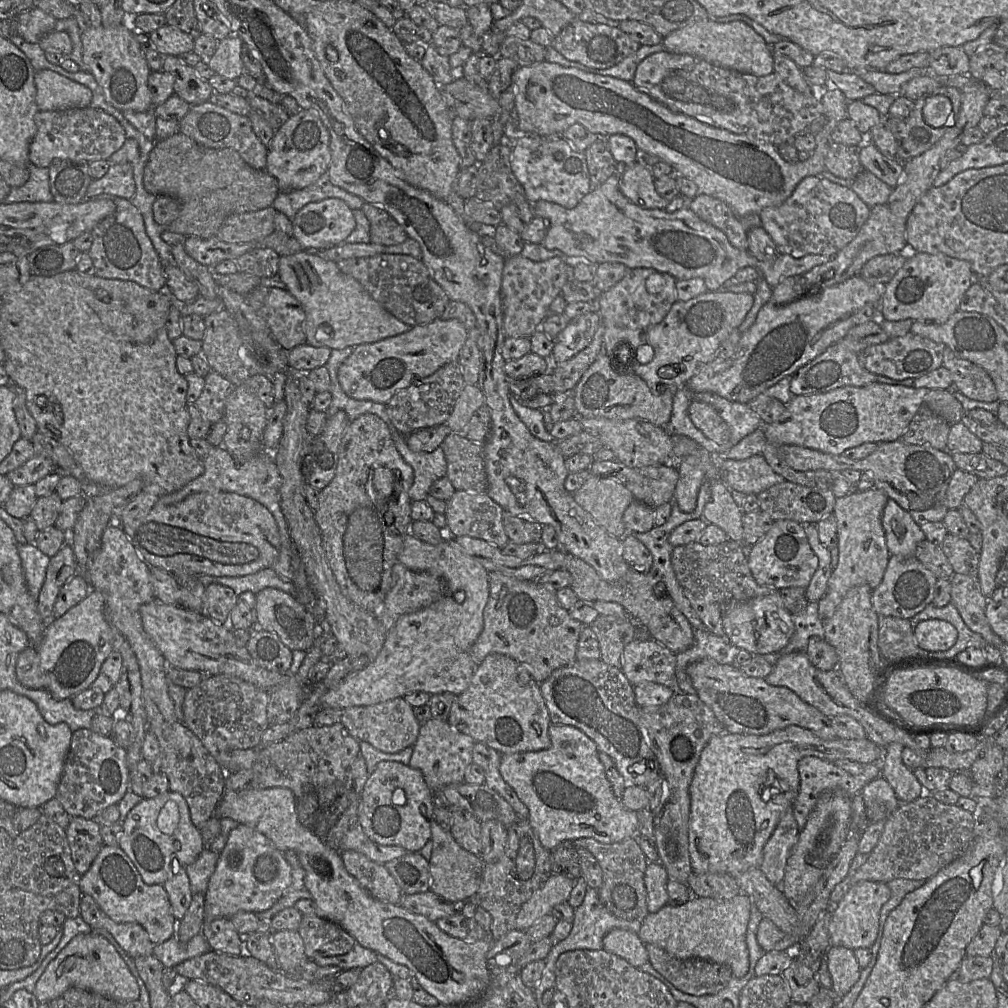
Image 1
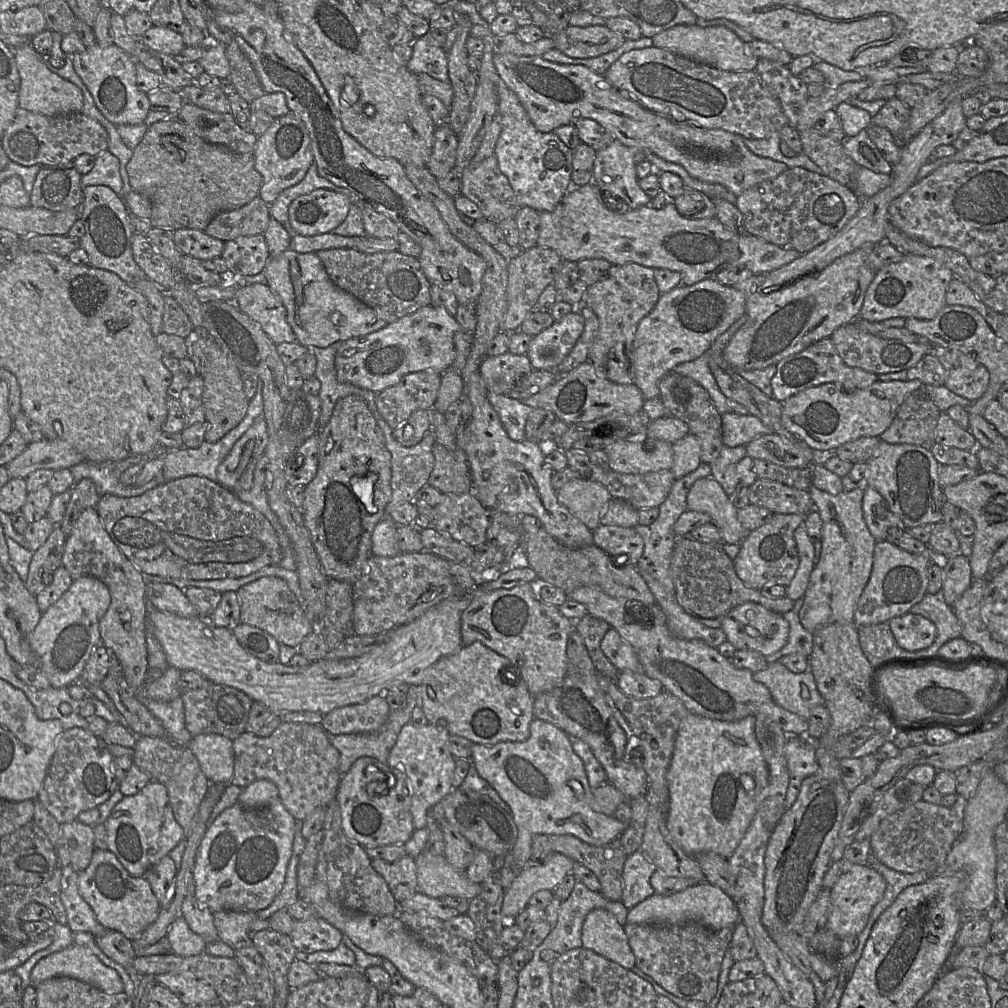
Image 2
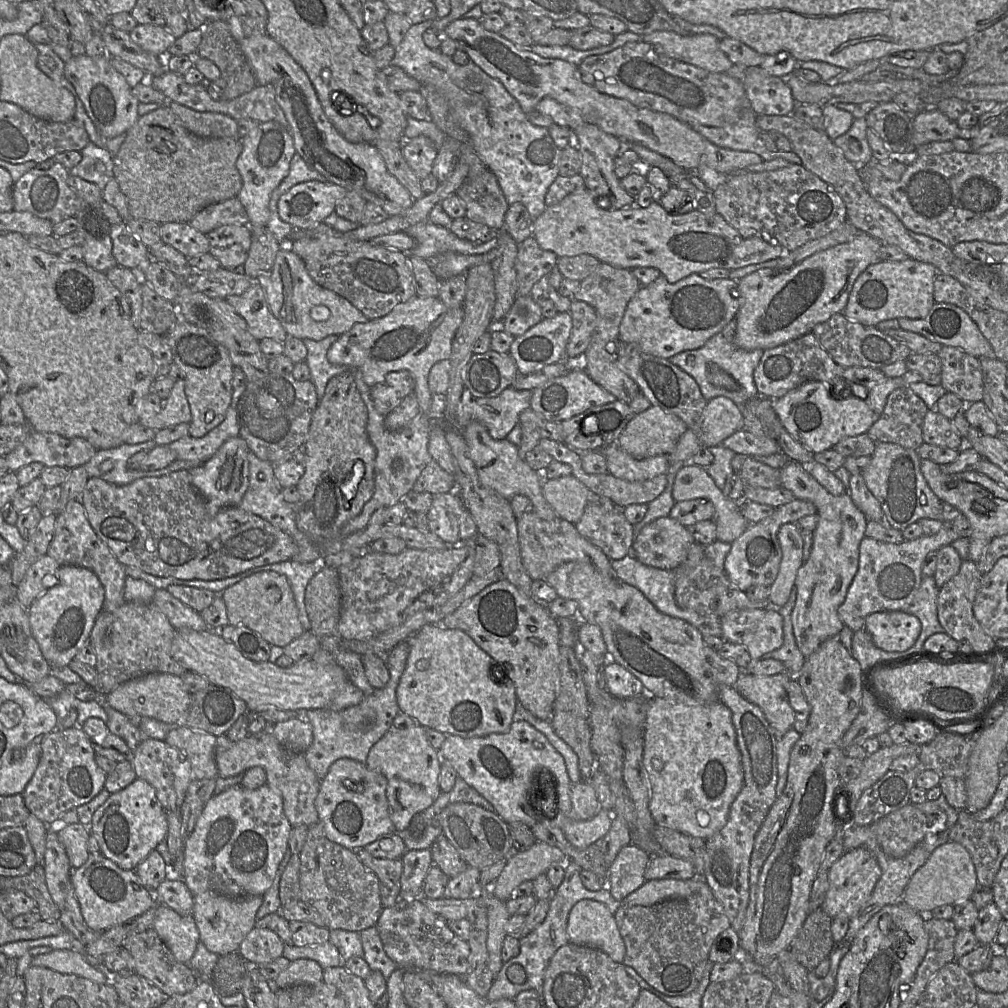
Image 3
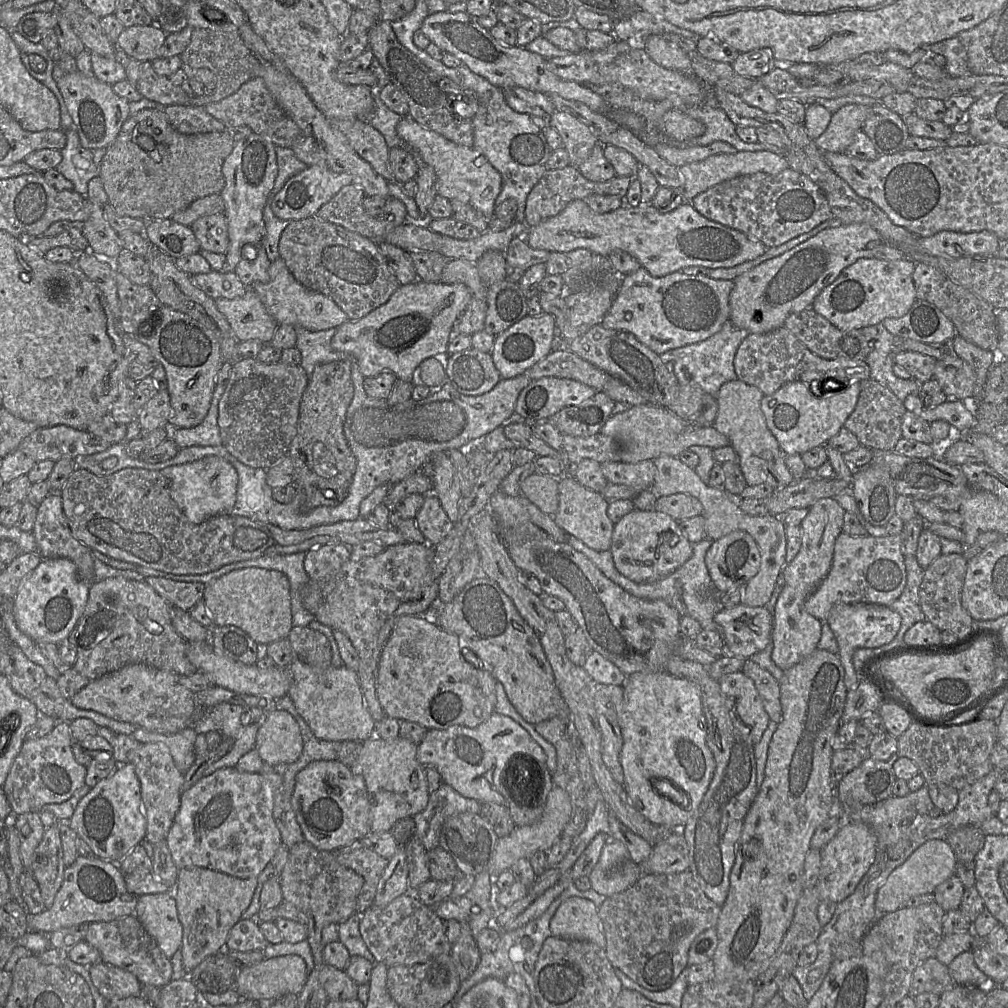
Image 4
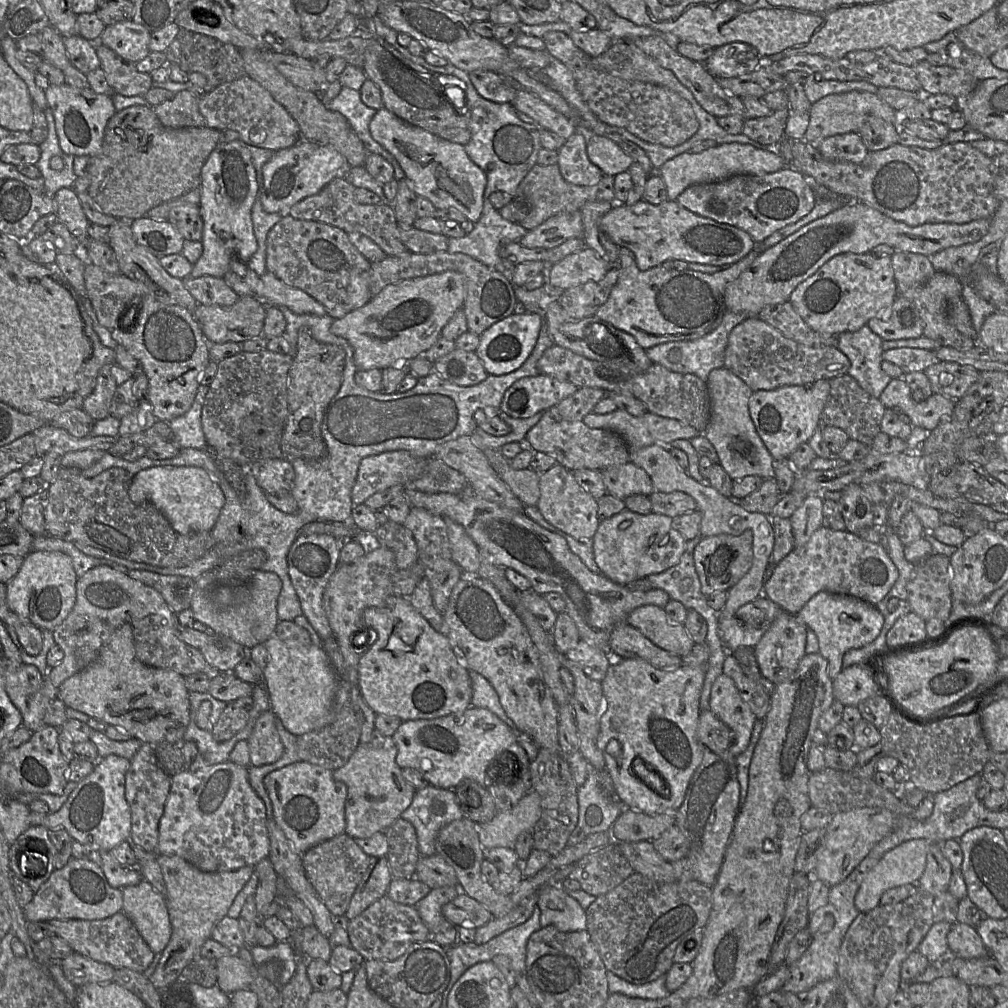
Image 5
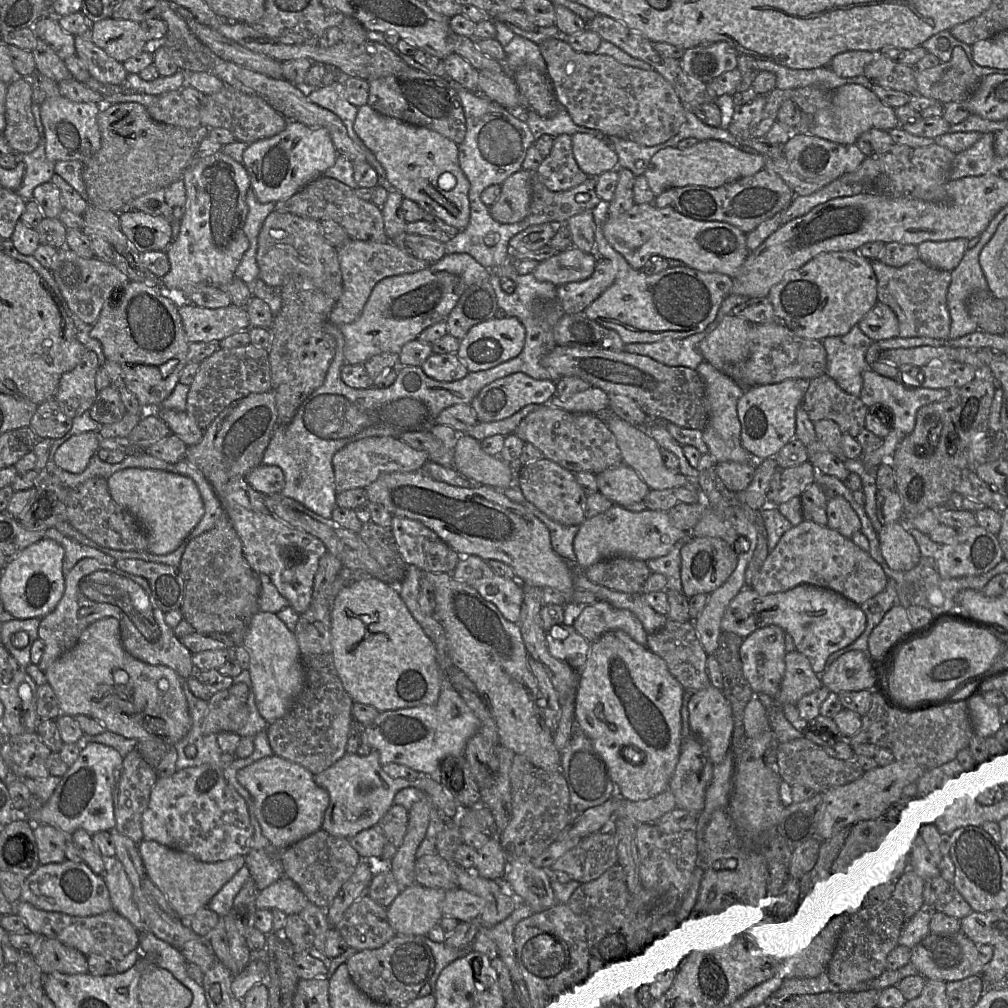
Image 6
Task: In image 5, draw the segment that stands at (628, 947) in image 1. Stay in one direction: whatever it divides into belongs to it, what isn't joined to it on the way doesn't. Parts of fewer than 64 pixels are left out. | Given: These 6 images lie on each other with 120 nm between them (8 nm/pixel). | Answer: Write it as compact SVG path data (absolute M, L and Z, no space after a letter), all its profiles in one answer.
M546 884L536 892L538 896L537 907L540 910L540 923L542 927L554 926L562 932L587 930L587 917L585 909L573 897L569 896L561 884Z

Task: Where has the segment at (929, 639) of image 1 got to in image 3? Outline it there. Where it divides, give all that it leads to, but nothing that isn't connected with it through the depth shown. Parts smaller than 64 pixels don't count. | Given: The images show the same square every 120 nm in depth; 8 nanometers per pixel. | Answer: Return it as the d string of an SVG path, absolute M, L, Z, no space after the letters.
M902 611L875 612L865 618L864 629L871 635L876 647L888 652L903 652L914 646L921 632L920 620Z

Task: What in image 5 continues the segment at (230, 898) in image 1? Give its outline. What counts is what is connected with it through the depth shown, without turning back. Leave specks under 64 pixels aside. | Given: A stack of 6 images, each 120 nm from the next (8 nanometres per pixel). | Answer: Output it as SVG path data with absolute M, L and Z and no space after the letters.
M226 761L171 776L171 788L159 822L157 853L179 856L206 872L254 867L269 855L264 801L249 782L248 768Z

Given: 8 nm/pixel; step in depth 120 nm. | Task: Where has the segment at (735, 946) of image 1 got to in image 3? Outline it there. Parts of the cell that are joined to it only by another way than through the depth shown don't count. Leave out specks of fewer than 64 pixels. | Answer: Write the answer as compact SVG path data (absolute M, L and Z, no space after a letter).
M695 877L689 880L647 880L641 887L630 893L622 904L651 906L664 900L684 899L695 894L715 899L708 884L701 877Z

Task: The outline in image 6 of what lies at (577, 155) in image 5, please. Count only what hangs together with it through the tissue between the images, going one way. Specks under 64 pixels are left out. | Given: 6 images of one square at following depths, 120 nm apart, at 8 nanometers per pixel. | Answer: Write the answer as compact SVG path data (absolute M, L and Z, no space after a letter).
M568 134L554 137L550 154L544 157L535 173L537 179L553 192L569 190L590 178L577 164Z

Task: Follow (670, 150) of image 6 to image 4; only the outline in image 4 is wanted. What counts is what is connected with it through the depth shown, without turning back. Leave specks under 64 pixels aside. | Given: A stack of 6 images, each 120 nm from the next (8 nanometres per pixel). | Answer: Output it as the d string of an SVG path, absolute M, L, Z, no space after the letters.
M737 151L734 154L716 154L708 158L695 161L679 167L680 173L685 179L681 190L685 202L691 200L707 189L732 178L755 173L778 174L789 168L789 163L782 155L764 151Z

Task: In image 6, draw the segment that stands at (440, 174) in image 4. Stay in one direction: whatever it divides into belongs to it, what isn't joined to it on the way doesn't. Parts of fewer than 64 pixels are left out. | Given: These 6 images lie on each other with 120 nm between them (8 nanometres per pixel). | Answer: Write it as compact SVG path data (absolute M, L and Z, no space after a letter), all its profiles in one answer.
M367 104L358 107L353 128L380 162L386 179L395 190L401 192L405 198L415 201L425 212L441 218L459 231L467 227L470 220L470 183L459 164L458 144L436 131L380 114Z

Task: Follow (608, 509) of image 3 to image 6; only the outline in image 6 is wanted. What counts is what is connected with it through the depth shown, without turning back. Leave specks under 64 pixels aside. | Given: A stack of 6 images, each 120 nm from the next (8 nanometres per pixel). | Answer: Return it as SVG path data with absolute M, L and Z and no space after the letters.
M542 457L522 465L516 476L516 486L527 501L552 520L565 526L580 526L585 521L584 506L587 497L576 482L574 473L557 463Z

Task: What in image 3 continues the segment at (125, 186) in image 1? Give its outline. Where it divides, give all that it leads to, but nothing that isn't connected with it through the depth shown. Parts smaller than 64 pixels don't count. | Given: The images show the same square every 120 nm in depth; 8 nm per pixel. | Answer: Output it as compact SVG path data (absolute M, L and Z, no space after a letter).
M89 142L81 151L80 163L69 170L69 174L96 184L101 190L114 179L113 157L105 148Z

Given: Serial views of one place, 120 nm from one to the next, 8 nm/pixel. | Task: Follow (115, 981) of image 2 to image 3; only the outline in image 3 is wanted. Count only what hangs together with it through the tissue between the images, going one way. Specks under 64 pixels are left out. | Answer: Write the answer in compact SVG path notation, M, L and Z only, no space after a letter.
M53 950L38 955L32 959L31 965L49 968L62 974L74 974L98 984L109 982L107 976L92 966L84 954L75 950Z

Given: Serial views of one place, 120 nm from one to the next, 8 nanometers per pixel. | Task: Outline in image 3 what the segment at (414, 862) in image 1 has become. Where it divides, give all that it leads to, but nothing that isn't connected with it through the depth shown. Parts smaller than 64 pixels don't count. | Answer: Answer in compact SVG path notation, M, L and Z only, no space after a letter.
M365 848L356 850L362 864L373 871L379 880L380 899L382 906L395 905L401 893L401 875L403 863L401 859L383 859L371 855Z

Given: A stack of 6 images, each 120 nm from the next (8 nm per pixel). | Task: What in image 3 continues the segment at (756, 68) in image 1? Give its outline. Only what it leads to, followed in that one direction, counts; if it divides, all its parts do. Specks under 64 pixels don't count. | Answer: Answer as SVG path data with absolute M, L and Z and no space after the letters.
M658 30L641 36L641 39L669 58L707 71L726 72L734 65L720 49L719 39L710 34L679 34Z

